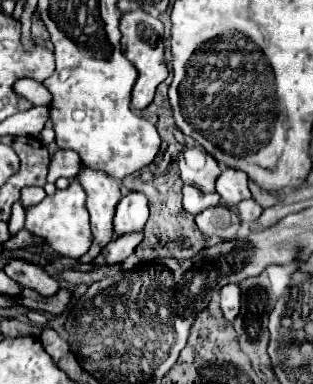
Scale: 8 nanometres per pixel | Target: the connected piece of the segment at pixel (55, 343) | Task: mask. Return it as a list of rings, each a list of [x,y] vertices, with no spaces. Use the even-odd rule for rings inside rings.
[[[43,328],[43,332],[41,332],[41,344],[43,344],[43,348],[45,348],[55,360],[59,360],[59,356],[61,356],[63,352],[67,352],[67,342],[65,342],[63,338],[59,338],[59,334],[57,334],[55,330],[51,330],[51,328]]]

